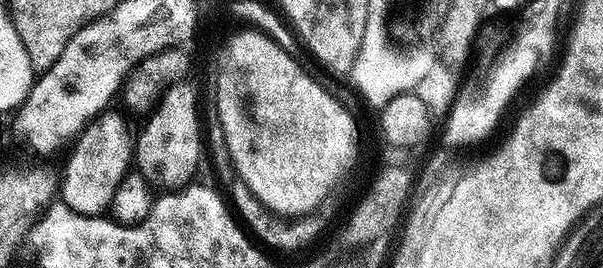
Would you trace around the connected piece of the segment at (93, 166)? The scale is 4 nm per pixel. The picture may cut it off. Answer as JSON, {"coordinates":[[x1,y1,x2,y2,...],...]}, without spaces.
{"coordinates":[[106,112,96,115,79,133,74,141,75,149,67,160,67,169,61,172,62,203,86,216,97,216,110,209,117,186,133,164,133,128,131,132,125,117]]}

